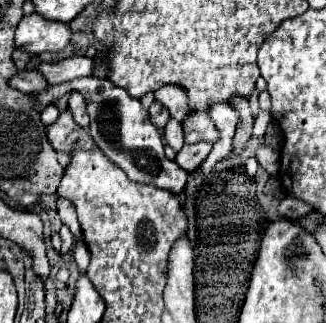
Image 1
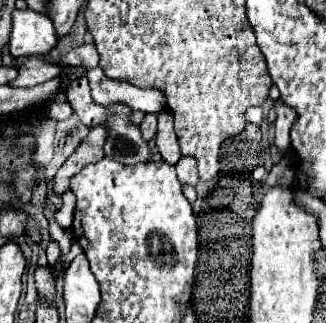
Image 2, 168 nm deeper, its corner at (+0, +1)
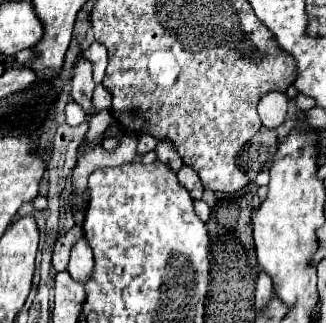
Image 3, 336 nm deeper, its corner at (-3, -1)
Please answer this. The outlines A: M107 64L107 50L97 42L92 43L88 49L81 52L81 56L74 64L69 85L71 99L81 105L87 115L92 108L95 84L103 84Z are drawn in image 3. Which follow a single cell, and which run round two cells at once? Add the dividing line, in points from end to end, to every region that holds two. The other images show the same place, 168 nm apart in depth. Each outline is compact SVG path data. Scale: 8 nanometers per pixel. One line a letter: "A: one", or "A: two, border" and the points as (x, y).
A: two, border (81, 56), (83, 55), (91, 62), (92, 79), (95, 83)

